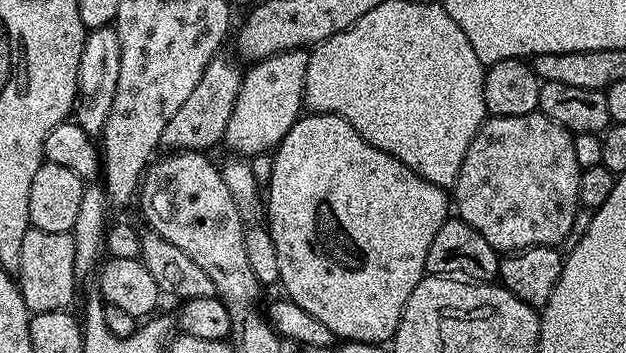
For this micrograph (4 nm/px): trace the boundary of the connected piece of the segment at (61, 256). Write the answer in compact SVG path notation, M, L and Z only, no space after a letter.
M29 227L26 238L22 238L22 258L18 273L20 293L29 313L58 312L69 307L68 303L75 296L78 283L75 257L76 243L72 232L47 232Z

